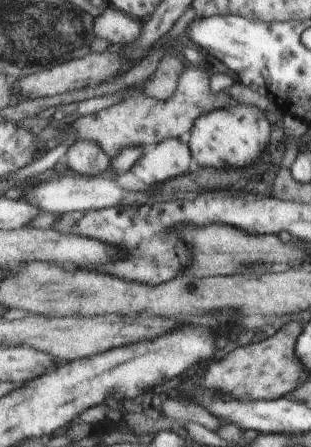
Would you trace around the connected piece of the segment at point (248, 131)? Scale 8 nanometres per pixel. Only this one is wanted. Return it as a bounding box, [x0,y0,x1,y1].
[189,103,271,170]

